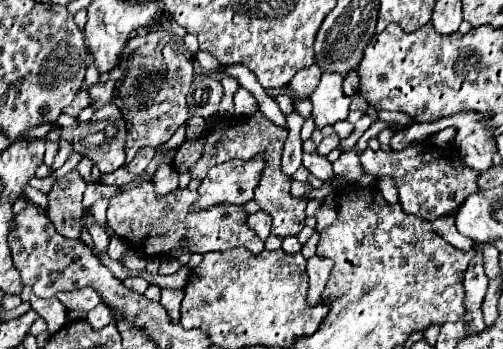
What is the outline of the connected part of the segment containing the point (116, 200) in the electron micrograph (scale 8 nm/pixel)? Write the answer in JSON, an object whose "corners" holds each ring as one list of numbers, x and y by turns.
{"corners":[[141,182,109,200,107,224,119,238,127,240,131,246,139,246,143,254,151,258,165,256,177,248,183,248,183,252,191,254,207,254,243,246,255,256,263,250,263,240,247,226,249,214,243,206,217,204,213,208,193,210,191,206,195,200,197,192,189,188,177,188,167,196,157,196,153,182]]}

